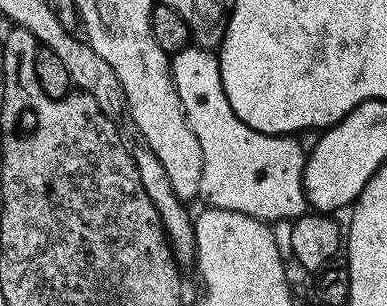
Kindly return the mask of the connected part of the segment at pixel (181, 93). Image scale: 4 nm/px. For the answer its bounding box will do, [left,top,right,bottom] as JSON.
[169,44,309,224]

